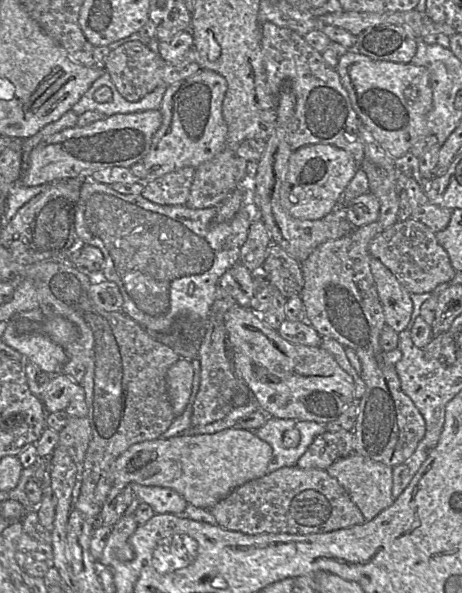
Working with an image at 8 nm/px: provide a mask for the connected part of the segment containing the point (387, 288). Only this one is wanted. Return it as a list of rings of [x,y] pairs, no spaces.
[[[371,257],[370,268],[383,306],[385,322],[399,334],[411,319],[413,302],[410,293],[379,259]]]

